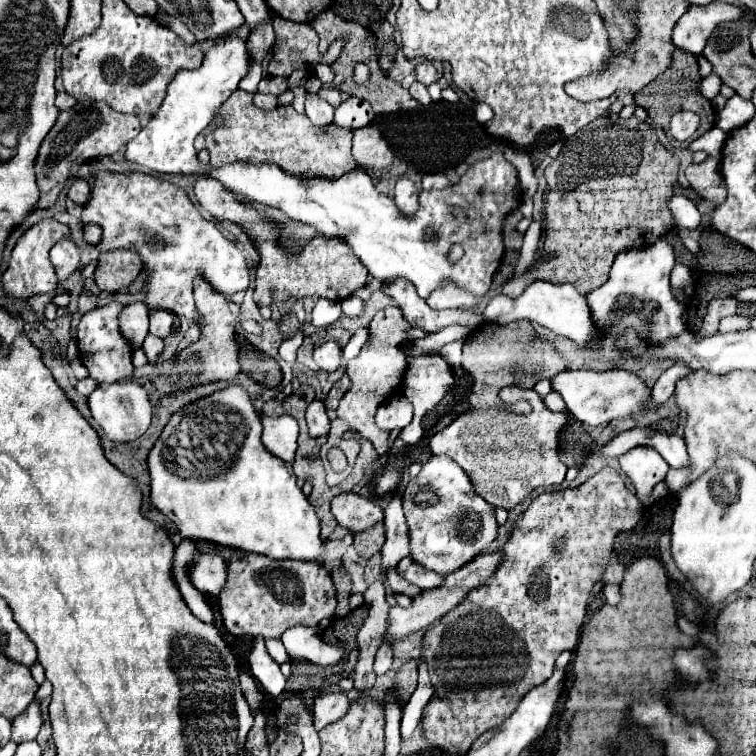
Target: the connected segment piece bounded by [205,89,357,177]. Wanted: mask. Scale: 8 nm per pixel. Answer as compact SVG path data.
M237 89L225 105L215 113L223 123L213 129L207 139L207 151L211 165L223 165L231 161L253 161L253 163L275 163L281 169L295 175L325 175L339 177L357 167L351 157L353 131L335 125L315 129L305 113L297 113L293 105L281 105L273 111L259 109L253 105L253 95Z

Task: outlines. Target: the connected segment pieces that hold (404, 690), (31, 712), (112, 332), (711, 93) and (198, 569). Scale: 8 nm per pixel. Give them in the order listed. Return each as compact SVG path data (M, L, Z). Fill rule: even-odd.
M411 659L403 664L401 669L396 673L395 682L396 691L401 698L401 704L405 705L416 689L418 670L417 662Z
M33 701L25 713L21 713L19 717L15 717L11 721L11 741L21 745L21 741L35 739L41 723L43 723L43 719L41 719L41 711L39 711L39 701Z
M107 303L103 307L91 309L85 313L77 325L77 345L79 345L79 357L81 363L89 369L89 375L97 383L113 383L113 381L127 381L133 377L133 347L119 331L119 313L125 305L121 303Z
M711 73L701 81L701 93L705 99L715 99L715 95L719 95L719 89L721 89L721 79L715 73Z
M199 553L197 561L189 565L189 581L195 589L201 589L209 595L219 595L225 585L227 563L217 553Z

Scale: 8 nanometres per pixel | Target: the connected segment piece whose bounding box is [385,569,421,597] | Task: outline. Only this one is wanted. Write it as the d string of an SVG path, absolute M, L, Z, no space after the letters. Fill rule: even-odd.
M387 569L385 573L385 583L395 591L395 593L403 593L409 597L415 597L417 593L421 593L421 589L417 585L411 585L409 581L405 581L395 569Z

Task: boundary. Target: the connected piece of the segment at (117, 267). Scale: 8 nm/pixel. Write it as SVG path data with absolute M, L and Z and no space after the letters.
M105 251L99 255L95 283L101 291L121 291L141 273L141 259L133 251Z

